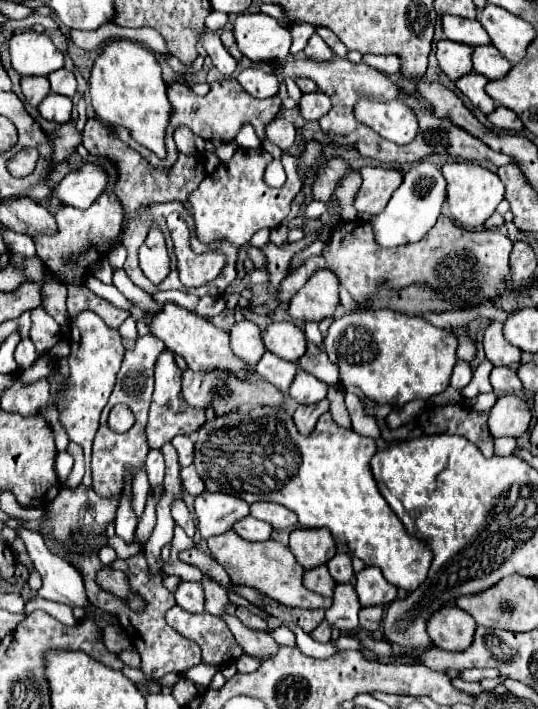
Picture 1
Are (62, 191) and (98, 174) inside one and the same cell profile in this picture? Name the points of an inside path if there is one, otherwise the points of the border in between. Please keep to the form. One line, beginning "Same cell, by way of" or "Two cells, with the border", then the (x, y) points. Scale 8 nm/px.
Same cell, by way of (67, 191)

